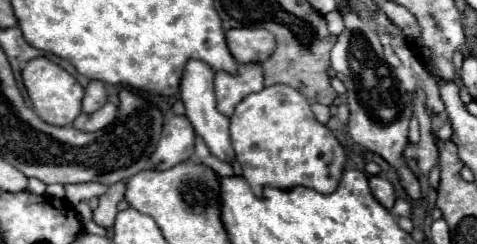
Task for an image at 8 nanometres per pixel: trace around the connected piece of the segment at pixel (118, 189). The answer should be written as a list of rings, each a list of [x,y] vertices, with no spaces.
[[[124,182],[112,184],[112,186],[108,188],[108,192],[100,196],[100,204],[98,204],[98,208],[94,210],[92,220],[94,220],[98,226],[112,228],[114,218],[116,218],[116,204],[118,204],[122,198],[124,198]]]

